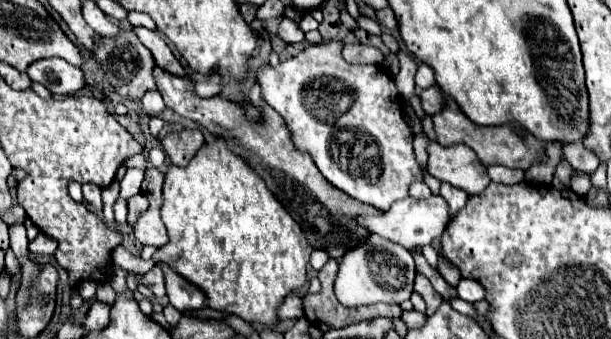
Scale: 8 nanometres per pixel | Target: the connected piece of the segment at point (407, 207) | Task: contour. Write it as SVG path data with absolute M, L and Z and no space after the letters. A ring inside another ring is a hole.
M433 195L425 201L417 201L413 197L395 201L391 205L391 209L387 213L381 215L373 215L373 217L357 217L359 225L365 225L365 229L369 229L371 233L377 233L393 243L403 245L405 249L413 249L413 247L423 247L433 243L433 239L441 237L441 233L445 231L449 221L449 205L443 201L441 195Z

